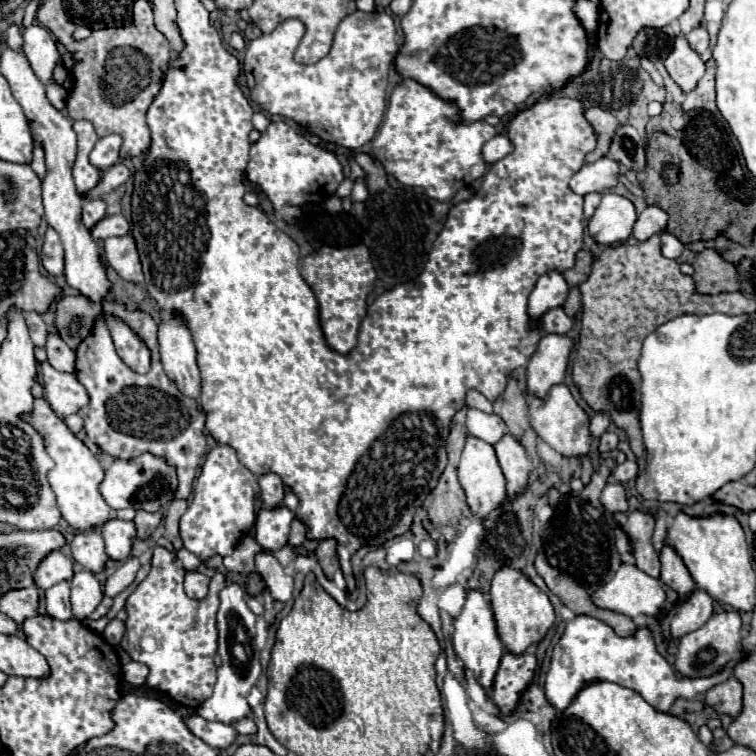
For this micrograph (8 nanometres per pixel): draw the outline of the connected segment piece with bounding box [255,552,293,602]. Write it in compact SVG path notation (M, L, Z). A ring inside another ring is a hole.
M259 552L255 556L255 562L257 562L257 572L263 576L271 596L275 600L287 602L293 594L293 578L285 574L279 560L269 552Z

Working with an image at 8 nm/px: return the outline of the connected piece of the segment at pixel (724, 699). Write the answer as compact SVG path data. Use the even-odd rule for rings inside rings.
M731 676L729 680L707 690L707 704L711 704L719 714L737 716L743 710L743 684Z

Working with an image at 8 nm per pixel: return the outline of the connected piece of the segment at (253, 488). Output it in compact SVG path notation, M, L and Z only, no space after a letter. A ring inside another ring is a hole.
M215 446L205 458L205 464L193 490L193 500L187 512L181 516L179 526L183 546L199 560L207 560L215 554L229 556L235 544L243 536L247 536L255 524L257 490L257 476L237 460L235 450L231 446Z

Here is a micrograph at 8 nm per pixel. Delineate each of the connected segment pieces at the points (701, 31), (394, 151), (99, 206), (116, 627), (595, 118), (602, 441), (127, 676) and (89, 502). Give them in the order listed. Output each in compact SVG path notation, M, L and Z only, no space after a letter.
M703 26L695 28L695 30L689 32L685 38L687 38L689 46L691 46L697 54L703 54L703 52L707 50L707 46L709 46L709 34L707 34L707 30L705 30Z
M405 78L391 92L385 120L371 142L371 154L401 184L419 186L435 200L451 200L459 188L469 186L487 172L481 146L495 136L497 130L485 120L465 122L455 102L439 98L413 78Z
M101 198L95 200L87 200L83 204L83 222L87 228L91 228L97 220L101 220L105 216L105 202Z
M117 618L111 620L111 622L107 624L107 642L109 642L111 646L119 646L121 640L123 640L123 636L125 636L125 624L119 622Z
M603 108L585 110L585 118L593 124L593 128L597 132L597 148L593 152L589 152L585 160L587 162L595 162L595 160L603 158L609 152L613 136L615 136L615 132L619 128L619 120L611 112L607 112Z
M605 432L605 434L599 438L599 450L601 450L601 452L609 452L609 450L613 450L613 448L617 446L617 442L619 442L619 438L617 438L615 432Z
M127 662L121 668L121 672L123 672L123 680L133 686L143 686L149 676L149 668L145 668L145 664L137 664L137 662Z
M35 398L35 410L25 420L29 420L45 436L47 452L55 460L55 468L49 472L49 484L57 496L57 508L61 516L69 522L71 528L79 532L103 526L111 518L111 508L99 492L99 484L105 478L99 460L89 452L89 448L79 438L75 438L73 432L69 432L65 422L57 418L57 414L49 408L49 404L43 398Z

